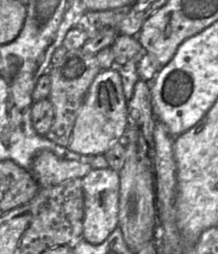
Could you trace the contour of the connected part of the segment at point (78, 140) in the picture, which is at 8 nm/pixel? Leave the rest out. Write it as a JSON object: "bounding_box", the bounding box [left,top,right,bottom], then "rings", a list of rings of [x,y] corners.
{"bounding_box":[68,68,128,155],"rings":[[[116,68],[102,70],[93,80],[79,110],[68,149],[80,155],[104,154],[128,128],[128,101]]]}

